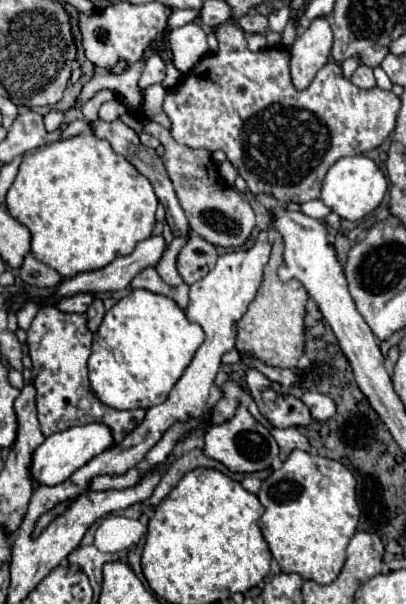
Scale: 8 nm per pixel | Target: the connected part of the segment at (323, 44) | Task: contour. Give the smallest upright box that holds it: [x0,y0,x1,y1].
[291,18,333,90]

